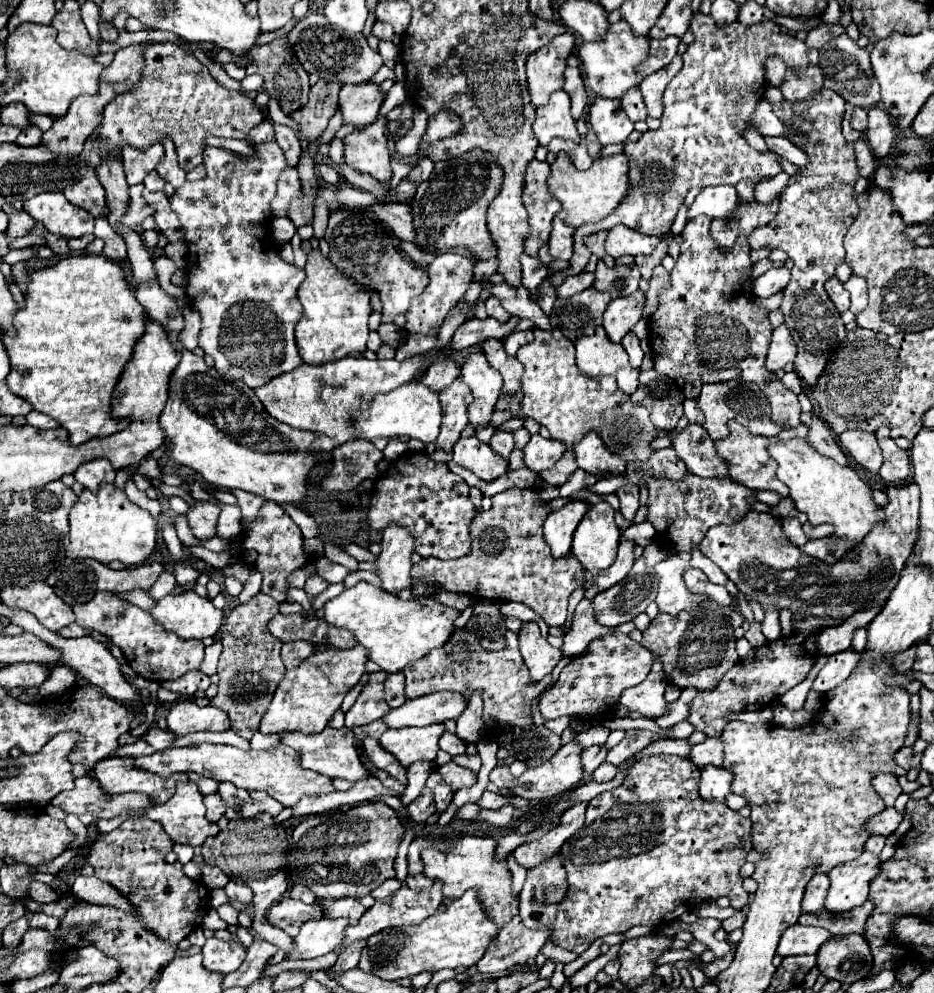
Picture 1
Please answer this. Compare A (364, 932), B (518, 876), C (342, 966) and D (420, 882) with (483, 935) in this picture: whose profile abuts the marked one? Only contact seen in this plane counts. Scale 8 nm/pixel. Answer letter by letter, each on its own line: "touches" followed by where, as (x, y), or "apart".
A: touches (405, 925)
B: apart
C: touches (362, 952)
D: apart

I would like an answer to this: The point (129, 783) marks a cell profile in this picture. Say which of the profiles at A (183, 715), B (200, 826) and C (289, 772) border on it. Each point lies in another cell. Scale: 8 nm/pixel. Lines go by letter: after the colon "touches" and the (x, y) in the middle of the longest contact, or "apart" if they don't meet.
A: apart
B: touches (174, 792)
C: touches (155, 773)

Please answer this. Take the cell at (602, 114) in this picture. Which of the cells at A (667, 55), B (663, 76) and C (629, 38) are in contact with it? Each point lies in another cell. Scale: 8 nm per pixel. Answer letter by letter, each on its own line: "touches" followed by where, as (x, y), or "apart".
A: apart
B: apart
C: touches (606, 97)

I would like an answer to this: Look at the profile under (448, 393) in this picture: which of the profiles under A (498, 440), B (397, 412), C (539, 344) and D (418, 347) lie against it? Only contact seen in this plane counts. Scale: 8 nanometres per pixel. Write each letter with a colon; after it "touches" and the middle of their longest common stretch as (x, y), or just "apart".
A: apart
B: touches (441, 416)
C: apart
D: apart

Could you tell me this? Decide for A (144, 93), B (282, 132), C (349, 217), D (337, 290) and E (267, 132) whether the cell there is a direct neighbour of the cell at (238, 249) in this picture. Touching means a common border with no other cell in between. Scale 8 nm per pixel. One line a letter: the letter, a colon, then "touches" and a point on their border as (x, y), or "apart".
A: touches (203, 155)
B: touches (283, 152)
C: apart
D: touches (300, 317)
E: touches (266, 142)

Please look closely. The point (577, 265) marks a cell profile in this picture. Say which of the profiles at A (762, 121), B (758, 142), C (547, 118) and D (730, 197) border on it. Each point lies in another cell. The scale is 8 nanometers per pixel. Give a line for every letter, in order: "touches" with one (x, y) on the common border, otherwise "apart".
A: touches (754, 109)
B: touches (749, 143)
C: apart
D: touches (719, 184)

